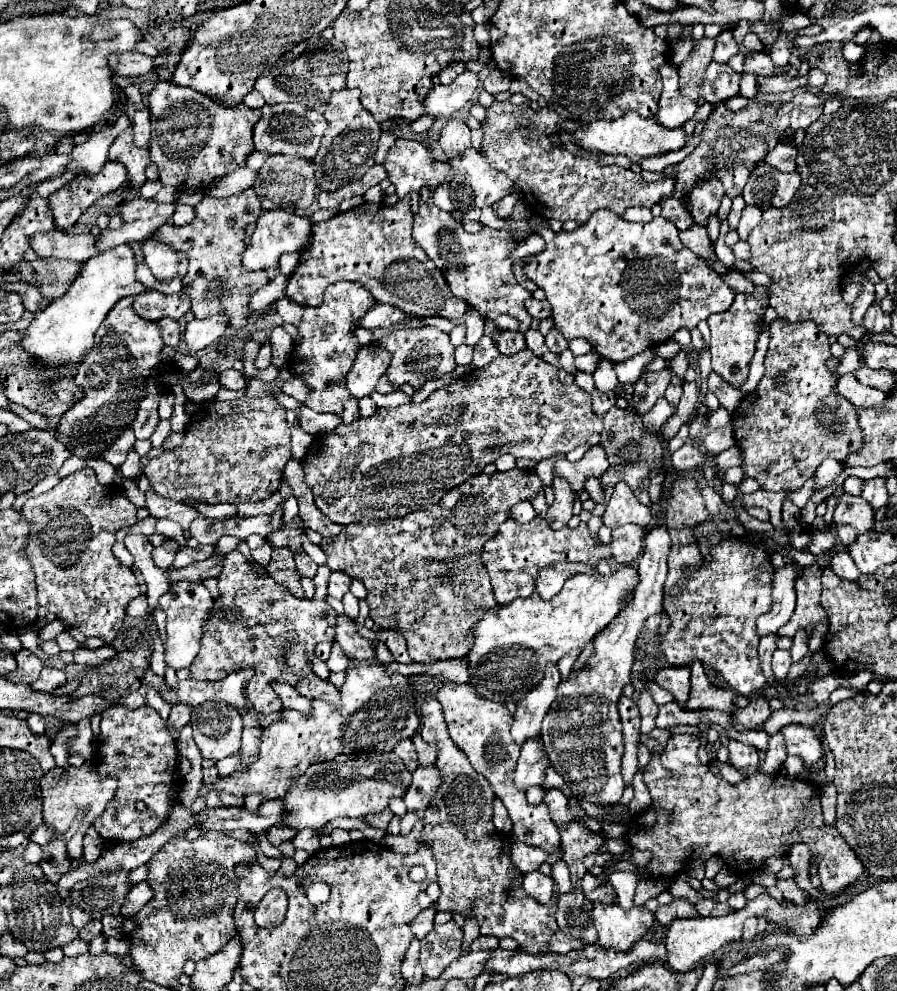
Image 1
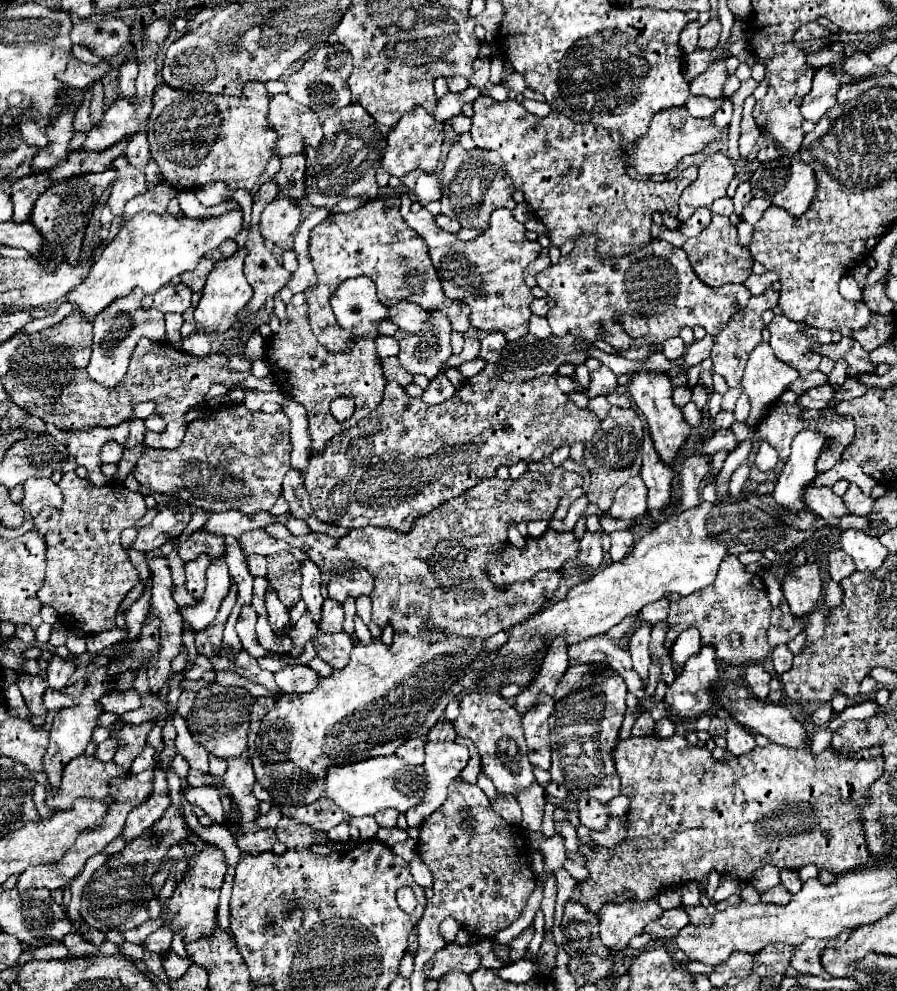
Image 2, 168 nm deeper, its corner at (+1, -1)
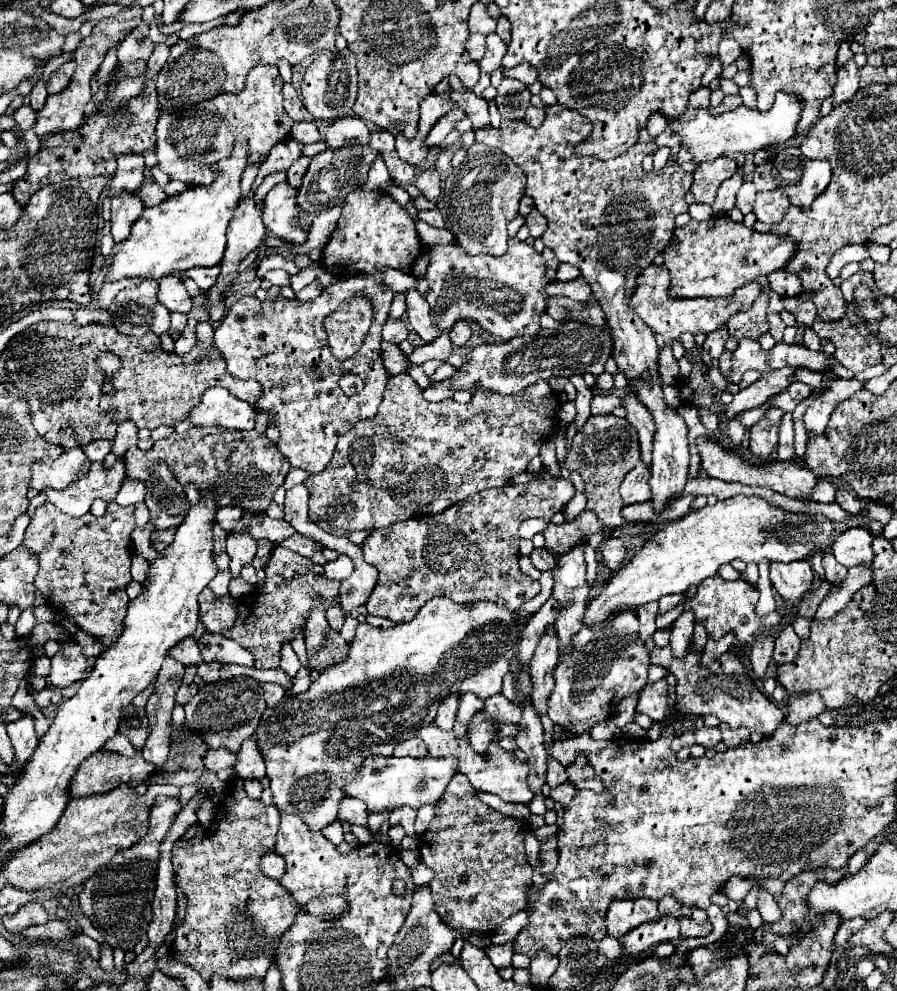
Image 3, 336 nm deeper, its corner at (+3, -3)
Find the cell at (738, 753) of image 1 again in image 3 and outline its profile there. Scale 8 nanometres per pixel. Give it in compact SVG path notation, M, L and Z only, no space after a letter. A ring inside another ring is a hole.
M720 723L720 731L722 731L722 741L726 747L738 747L738 745L748 743L746 737L742 737L740 733L734 733L726 723Z

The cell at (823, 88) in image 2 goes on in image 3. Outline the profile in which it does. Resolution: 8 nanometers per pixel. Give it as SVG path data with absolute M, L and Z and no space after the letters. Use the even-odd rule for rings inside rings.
M850 59L844 65L836 65L836 83L832 85L832 107L848 101L858 91L858 65Z

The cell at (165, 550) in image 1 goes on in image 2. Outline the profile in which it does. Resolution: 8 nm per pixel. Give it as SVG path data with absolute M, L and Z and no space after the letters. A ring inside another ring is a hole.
M204 531L190 535L188 541L178 547L178 553L184 561L198 559L200 555L208 555L210 559L216 559L216 557L224 555L224 551L226 551L224 537L210 535L210 533L204 533Z

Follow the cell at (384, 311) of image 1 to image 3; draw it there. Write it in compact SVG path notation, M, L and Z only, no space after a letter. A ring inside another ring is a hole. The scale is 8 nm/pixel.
M406 291L406 313L412 331L426 343L432 343L440 335L440 329L430 319L430 307L418 291Z

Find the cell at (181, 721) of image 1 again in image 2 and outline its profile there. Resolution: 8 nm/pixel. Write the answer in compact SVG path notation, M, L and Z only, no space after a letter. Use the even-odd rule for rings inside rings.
M182 691L180 699L178 699L178 713L180 713L182 717L186 717L186 713L190 711L194 697L196 697L196 693L194 693L194 691Z

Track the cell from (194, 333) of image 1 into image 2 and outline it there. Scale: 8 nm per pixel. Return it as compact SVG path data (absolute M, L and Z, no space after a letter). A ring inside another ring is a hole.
M242 227L242 231L234 237L236 245L238 245L238 251L224 259L224 261L218 261L214 265L214 269L208 273L208 279L206 279L206 285L204 285L204 293L202 293L202 299L194 311L194 319L196 319L196 325L198 329L216 329L216 333L226 333L234 323L236 323L236 315L244 309L244 305L250 301L252 297L252 287L250 283L246 281L244 273L242 273L242 265L244 265L244 257L246 257L246 237L248 237L248 227Z

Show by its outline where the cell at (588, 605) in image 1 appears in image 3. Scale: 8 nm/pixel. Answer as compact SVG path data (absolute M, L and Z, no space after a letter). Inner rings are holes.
M738 495L718 501L714 507L706 505L698 511L692 509L676 521L668 521L624 567L606 579L602 591L588 601L582 623L592 629L602 625L618 609L636 611L636 607L658 601L662 595L684 595L692 585L716 575L720 565L726 565L732 559L742 559L746 563L760 563L762 559L792 563L808 559L816 551L828 551L832 537L834 525L826 517L790 513L780 507L772 507L754 495Z

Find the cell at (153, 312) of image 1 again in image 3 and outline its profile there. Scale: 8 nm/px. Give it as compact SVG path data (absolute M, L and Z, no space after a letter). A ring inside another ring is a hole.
M174 275L160 279L158 303L162 303L168 311L180 311L180 313L188 313L192 307L192 299L190 299L182 279L178 279Z

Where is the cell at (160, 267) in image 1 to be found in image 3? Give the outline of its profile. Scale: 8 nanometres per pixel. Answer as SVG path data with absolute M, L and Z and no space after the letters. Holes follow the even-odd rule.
M238 139L234 153L214 167L218 177L212 185L196 185L188 191L168 197L156 207L144 209L142 217L132 225L132 231L124 243L118 243L112 263L106 273L106 283L122 279L162 279L172 273L190 267L218 265L226 247L226 227L234 215L234 207L240 201L240 177L246 169L246 141Z

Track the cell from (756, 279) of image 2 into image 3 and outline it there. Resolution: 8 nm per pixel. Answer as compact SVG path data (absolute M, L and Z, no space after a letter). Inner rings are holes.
M776 271L768 277L770 289L776 291L778 295L798 295L800 293L800 279L796 279L796 275L786 273L786 271Z

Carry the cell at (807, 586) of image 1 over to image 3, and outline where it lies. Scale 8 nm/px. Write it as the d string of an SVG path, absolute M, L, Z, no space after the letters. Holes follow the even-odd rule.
M772 561L770 581L784 599L798 603L810 591L814 581L814 571L808 561L792 561L792 563Z

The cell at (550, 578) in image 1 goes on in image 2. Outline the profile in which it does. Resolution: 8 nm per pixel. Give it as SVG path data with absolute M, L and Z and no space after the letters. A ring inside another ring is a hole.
M556 467L546 477L538 471L528 471L516 481L514 479L500 481L492 477L490 481L480 481L476 489L458 495L454 501L446 501L446 505L432 509L430 513L426 513L426 517L418 517L410 533L398 533L396 529L366 527L366 529L352 529L346 537L334 539L322 533L308 533L304 537L294 537L284 525L272 525L266 531L290 543L292 547L300 547L304 553L310 555L310 559L322 571L334 571L340 567L350 569L354 565L362 565L364 569L368 569L376 579L374 591L370 593L372 621L380 627L390 623L396 633L418 635L426 627L426 619L432 619L432 623L442 631L452 631L464 635L466 639L486 639L534 615L538 607L542 607L554 595L554 589L560 583L558 571L542 571L536 573L532 579L518 581L506 589L494 587L494 583L490 583L486 573L486 555L498 555L502 551L502 547L508 543L510 525L518 525L520 521L528 523L536 519L552 519L558 501L564 495L568 495L574 487L582 487L582 483L584 479L578 473L570 473L562 467Z

